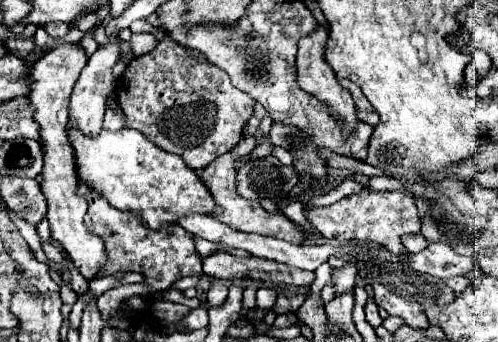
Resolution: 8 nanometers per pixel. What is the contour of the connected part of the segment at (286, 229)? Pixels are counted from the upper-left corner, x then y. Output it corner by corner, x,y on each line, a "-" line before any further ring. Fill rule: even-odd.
244,137
236,149
220,155
216,161
212,161
212,165
208,165
204,171
202,171
202,181
206,183
206,187
210,189
216,205
222,207
222,213
216,215
218,221
238,229
238,231
244,231
244,233
258,233
258,235
266,235
266,237
276,237
276,239
284,239
288,243
302,243
308,239
308,235
304,233
302,227
298,227
296,223
292,223
286,215
282,213
268,213
262,209
262,205
258,201
250,201
250,199
242,199
236,191
236,185
234,185
234,179
236,179
236,171
234,171
234,161
246,153
250,153
254,149
256,141
254,137

